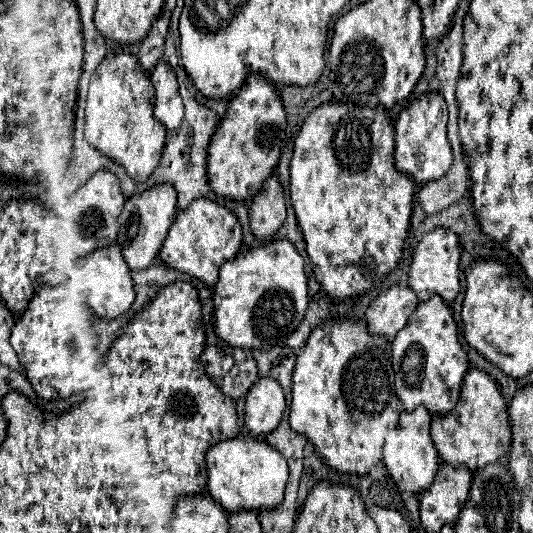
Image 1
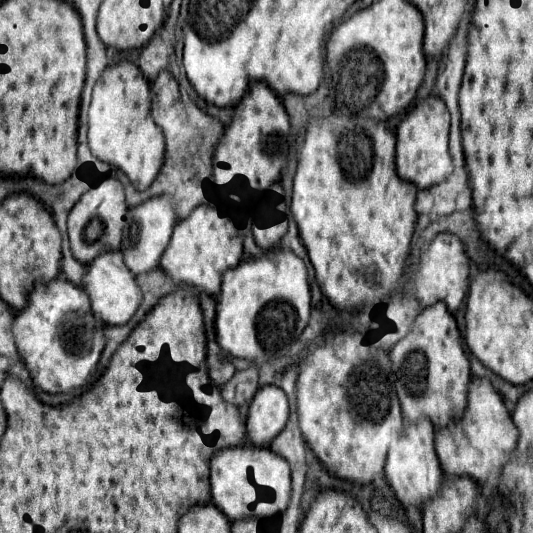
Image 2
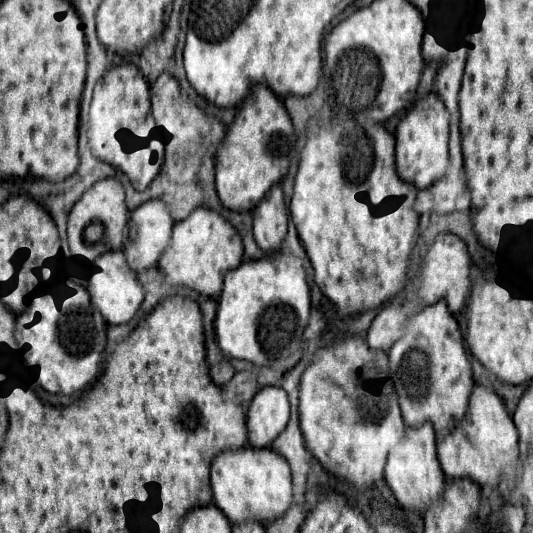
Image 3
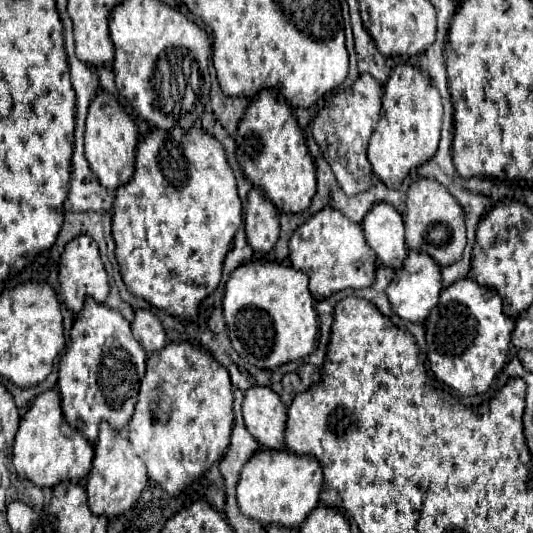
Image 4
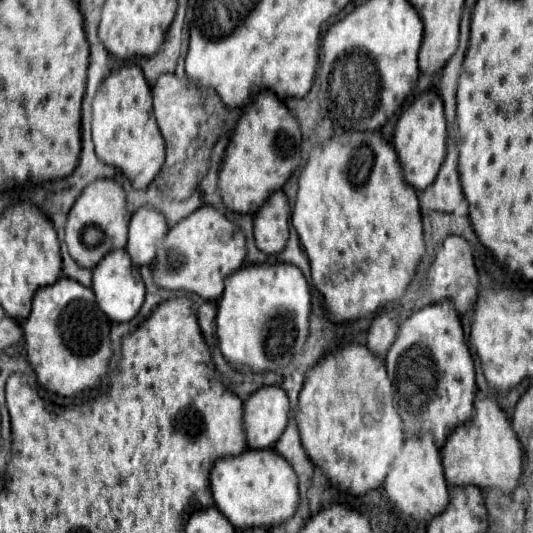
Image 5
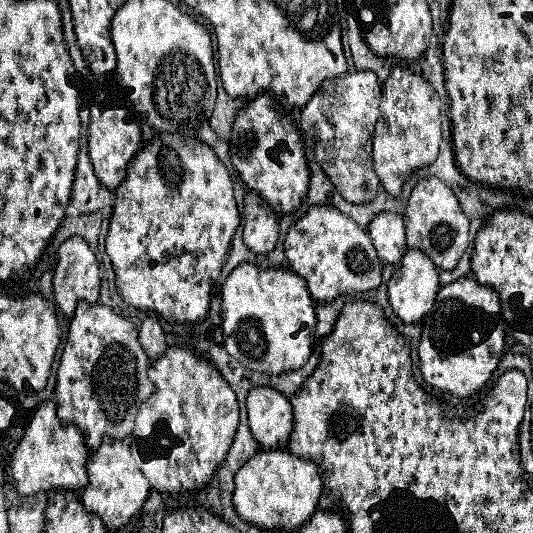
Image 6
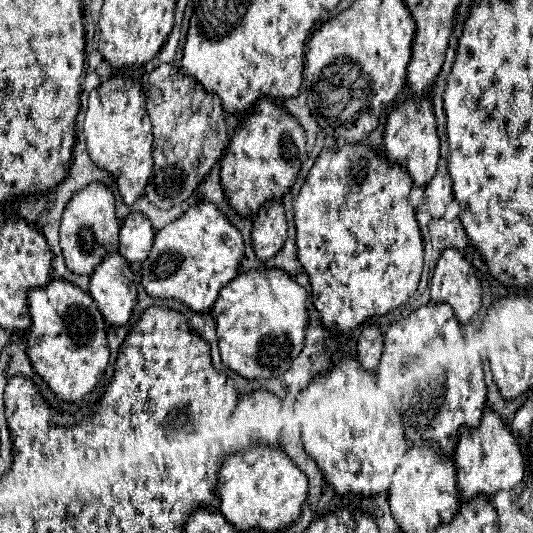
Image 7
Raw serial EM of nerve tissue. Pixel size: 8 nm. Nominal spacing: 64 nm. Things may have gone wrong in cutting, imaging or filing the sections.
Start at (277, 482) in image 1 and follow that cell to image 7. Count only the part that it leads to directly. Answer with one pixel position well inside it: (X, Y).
(263, 490)

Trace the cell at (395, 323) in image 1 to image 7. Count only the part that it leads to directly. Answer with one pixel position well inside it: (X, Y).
(371, 342)

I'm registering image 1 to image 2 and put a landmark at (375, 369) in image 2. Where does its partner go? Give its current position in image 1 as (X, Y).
(373, 362)

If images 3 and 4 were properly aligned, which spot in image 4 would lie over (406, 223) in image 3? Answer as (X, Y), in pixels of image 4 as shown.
(126, 223)

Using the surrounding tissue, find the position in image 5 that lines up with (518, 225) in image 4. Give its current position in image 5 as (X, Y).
(14, 225)

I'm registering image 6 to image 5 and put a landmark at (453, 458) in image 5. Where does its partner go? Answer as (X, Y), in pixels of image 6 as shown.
(79, 458)

